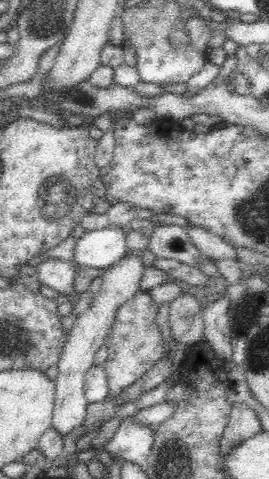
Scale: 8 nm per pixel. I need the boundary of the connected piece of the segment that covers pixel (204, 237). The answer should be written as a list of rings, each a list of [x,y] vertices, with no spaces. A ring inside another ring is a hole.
[[[196,226],[186,227],[186,232],[190,240],[194,242],[196,253],[199,255],[207,255],[212,260],[237,259],[236,248],[219,235]]]

